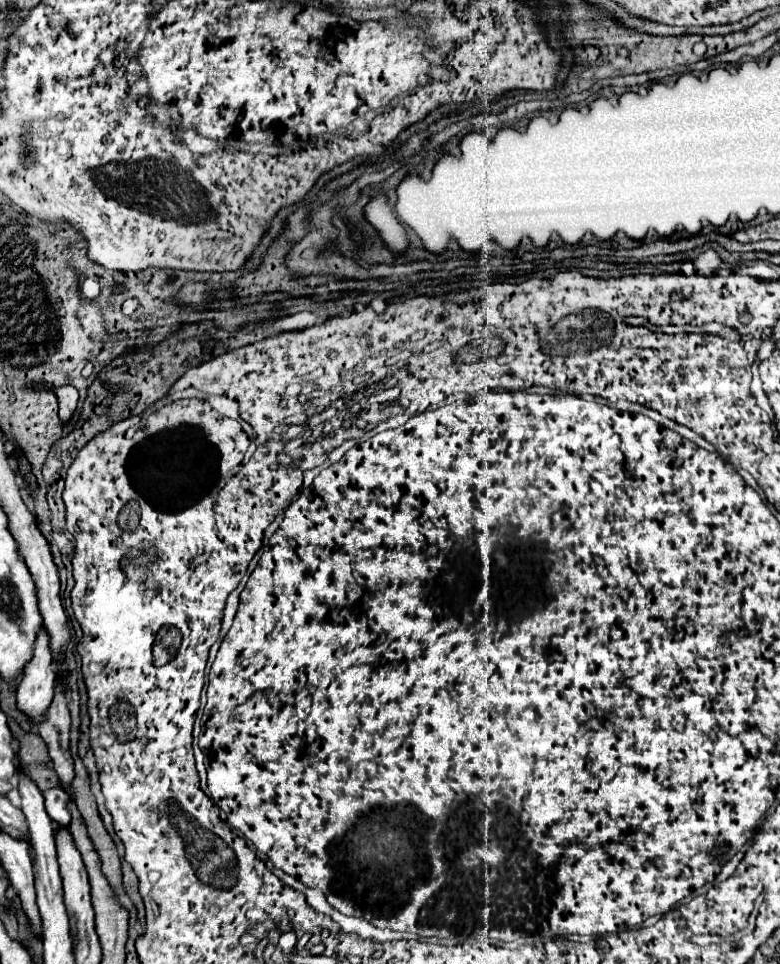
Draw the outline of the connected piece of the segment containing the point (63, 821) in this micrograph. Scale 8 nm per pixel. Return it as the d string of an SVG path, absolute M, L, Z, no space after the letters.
M55 787L43 791L43 797L45 797L45 809L49 817L59 825L69 825L71 815L67 813L67 803L71 803L71 795L67 795L63 787Z

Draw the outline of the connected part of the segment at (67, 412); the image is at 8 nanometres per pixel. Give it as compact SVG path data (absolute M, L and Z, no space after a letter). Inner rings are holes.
M65 385L65 387L59 387L59 389L53 389L57 399L59 399L59 417L64 424L70 424L74 413L75 407L77 407L77 401L79 401L79 393L75 387L71 385Z

